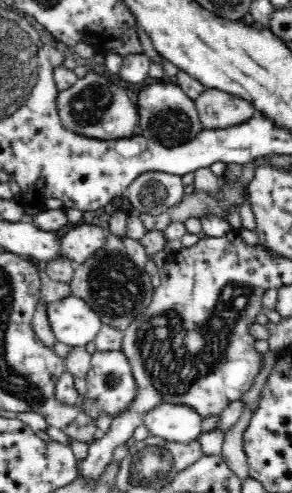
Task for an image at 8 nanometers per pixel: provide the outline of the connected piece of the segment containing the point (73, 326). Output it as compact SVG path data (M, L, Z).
M73 294L50 302L47 315L56 340L70 347L94 340L102 325L87 302Z

